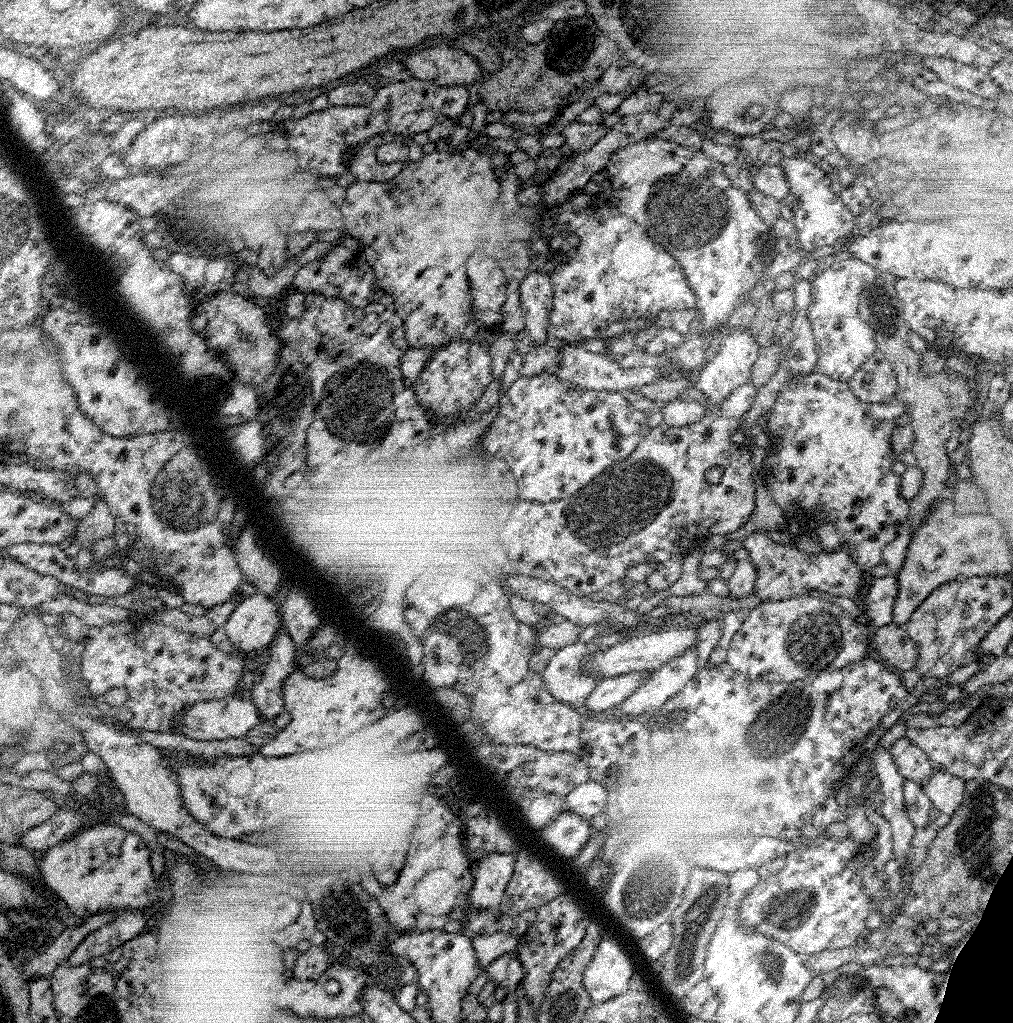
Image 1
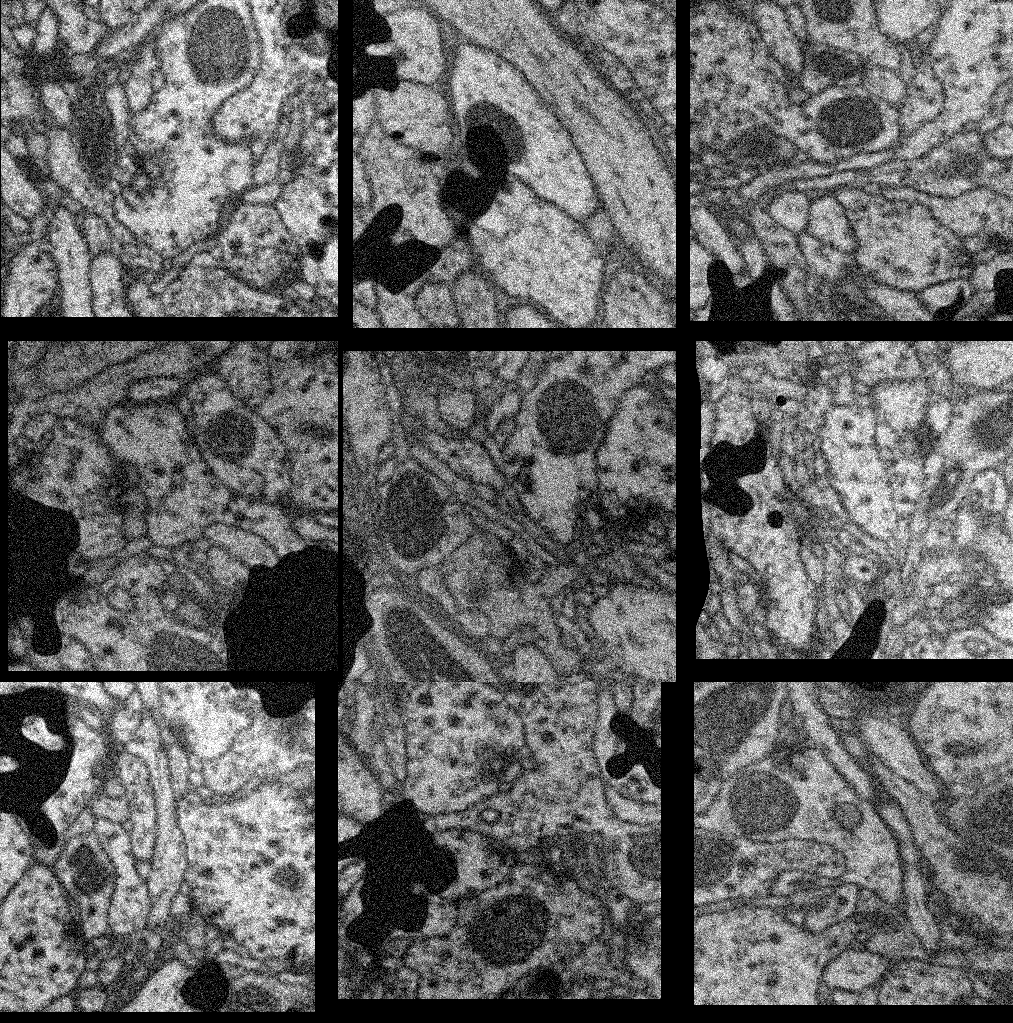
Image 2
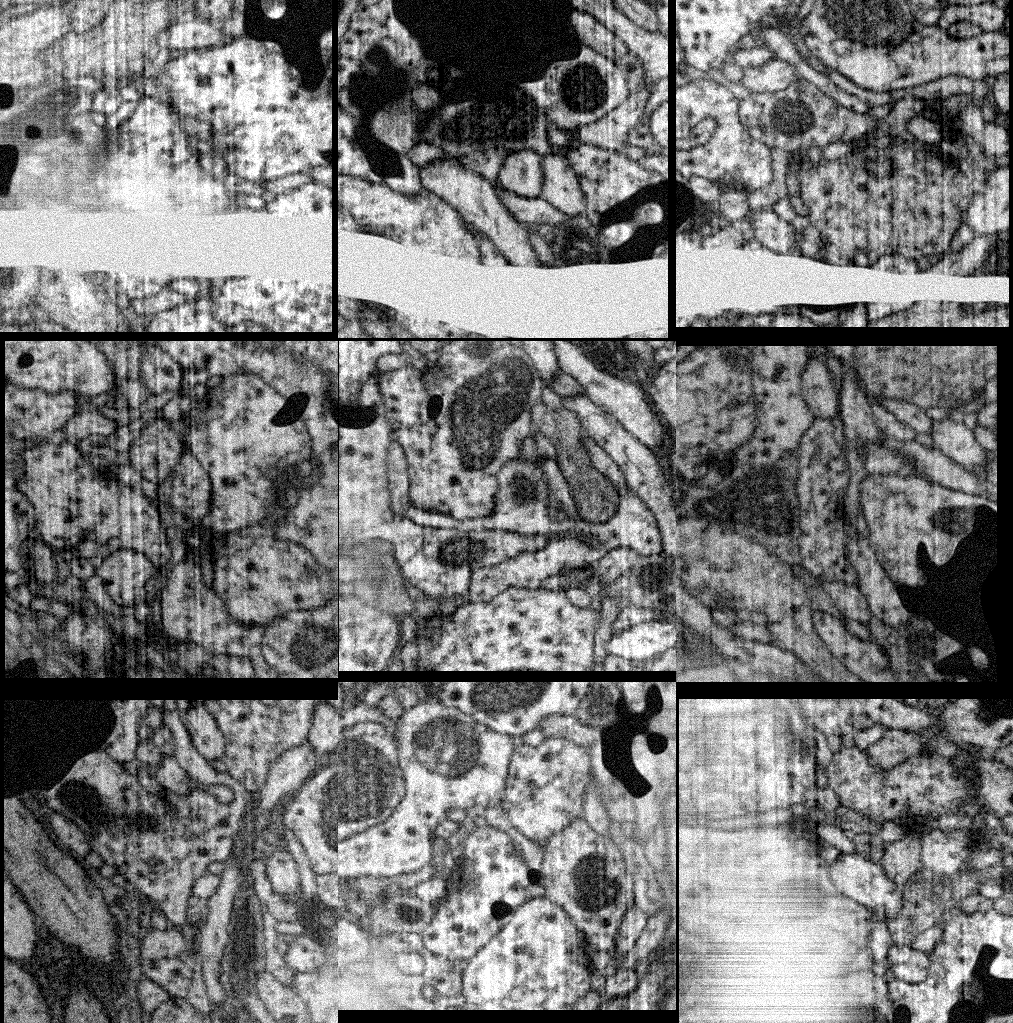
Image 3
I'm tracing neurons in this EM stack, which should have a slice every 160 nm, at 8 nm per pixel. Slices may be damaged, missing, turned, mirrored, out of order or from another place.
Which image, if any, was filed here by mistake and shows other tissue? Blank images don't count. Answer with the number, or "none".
none

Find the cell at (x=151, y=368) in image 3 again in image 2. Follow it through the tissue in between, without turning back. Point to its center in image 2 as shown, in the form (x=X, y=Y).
(x=74, y=656)

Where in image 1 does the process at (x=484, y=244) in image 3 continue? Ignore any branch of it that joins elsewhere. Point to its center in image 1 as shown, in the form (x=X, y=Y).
(x=653, y=694)

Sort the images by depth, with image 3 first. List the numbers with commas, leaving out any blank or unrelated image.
3, 2, 1

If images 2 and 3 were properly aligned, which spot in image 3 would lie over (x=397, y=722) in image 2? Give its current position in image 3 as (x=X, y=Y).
(x=188, y=449)

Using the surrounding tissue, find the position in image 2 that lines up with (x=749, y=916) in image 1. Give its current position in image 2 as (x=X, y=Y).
(x=846, y=25)

